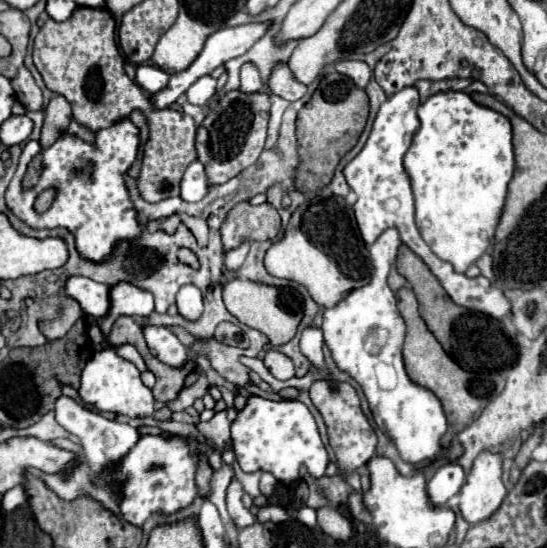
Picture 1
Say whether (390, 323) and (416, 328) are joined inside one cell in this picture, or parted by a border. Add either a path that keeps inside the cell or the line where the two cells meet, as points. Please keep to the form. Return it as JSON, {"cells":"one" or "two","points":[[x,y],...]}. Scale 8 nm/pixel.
{"cells":"two","points":[[396,296],[399,312],[406,324],[406,338],[404,339],[402,349],[405,370],[413,382],[434,392],[442,404]]}

